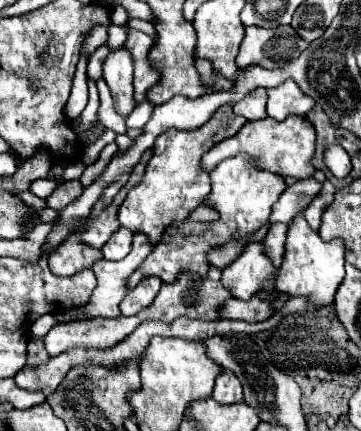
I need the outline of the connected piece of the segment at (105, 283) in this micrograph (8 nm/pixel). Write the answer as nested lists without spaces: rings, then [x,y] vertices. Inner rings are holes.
[[[135,233],[133,235],[133,245],[131,245],[131,253],[121,259],[121,261],[97,261],[93,265],[93,273],[97,275],[97,287],[95,287],[95,293],[91,295],[91,301],[85,305],[85,307],[79,307],[79,309],[67,309],[63,311],[63,315],[59,317],[59,321],[83,321],[83,319],[97,319],[97,317],[103,317],[103,319],[113,319],[113,317],[119,317],[119,301],[127,295],[127,277],[141,265],[141,261],[151,253],[151,243],[145,235],[141,233]]]

